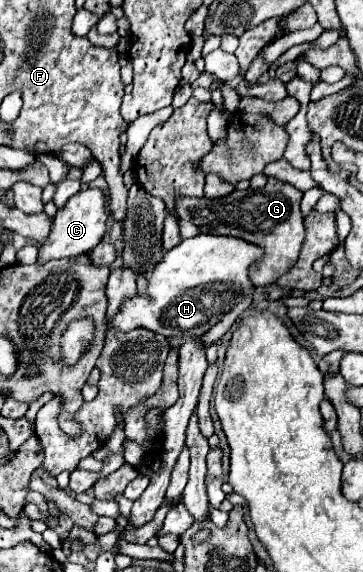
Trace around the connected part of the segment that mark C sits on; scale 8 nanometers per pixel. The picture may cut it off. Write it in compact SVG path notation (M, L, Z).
M86 188L86 190L76 192L68 200L68 204L62 210L58 210L54 224L52 224L52 232L50 232L48 240L40 246L38 262L44 264L46 260L76 258L76 256L92 252L100 244L100 240L106 232L106 220L108 220L106 208L108 208L108 198L100 188Z

